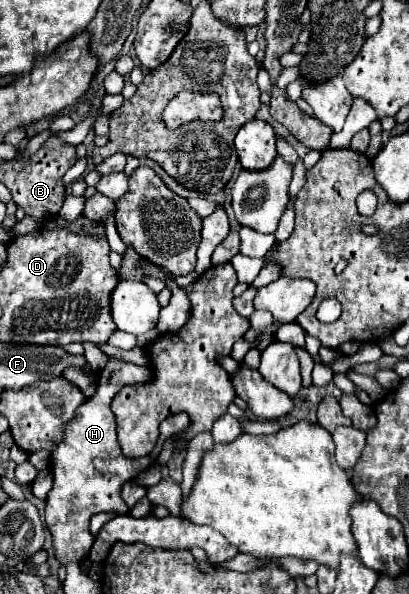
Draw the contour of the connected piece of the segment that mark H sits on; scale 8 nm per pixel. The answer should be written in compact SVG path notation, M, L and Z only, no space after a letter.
M111 356L105 364L105 370L97 374L95 394L77 408L77 414L73 416L73 420L65 424L63 440L57 442L57 446L51 450L53 488L49 490L45 500L45 524L53 536L53 554L61 566L67 566L69 562L81 564L87 558L95 540L89 532L89 518L99 512L127 514L129 506L119 496L121 486L133 480L141 470L147 470L149 466L155 464L161 452L161 444L171 434L177 434L189 428L191 420L185 412L171 414L161 422L161 434L151 454L147 454L145 458L137 458L135 462L123 456L117 444L115 418L113 418L113 412L109 410L111 398L123 386L143 384L151 378L153 378L153 371L147 366L137 366L133 362Z

